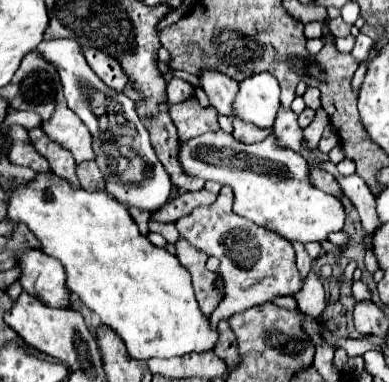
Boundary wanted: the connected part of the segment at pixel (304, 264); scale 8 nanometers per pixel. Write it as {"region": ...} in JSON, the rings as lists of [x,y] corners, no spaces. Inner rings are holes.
{"region":[[[293,243],[293,247],[295,247],[295,253],[297,253],[297,269],[301,271],[301,275],[303,275],[303,279],[305,279],[305,275],[307,275],[309,269],[311,269],[311,257],[309,257],[309,253],[305,251],[305,245],[303,245],[303,243]]]}

